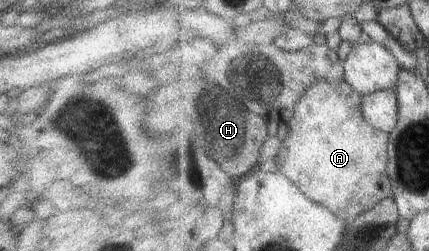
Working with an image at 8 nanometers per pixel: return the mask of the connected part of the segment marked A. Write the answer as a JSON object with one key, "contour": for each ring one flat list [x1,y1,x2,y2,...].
{"contour":[[320,79,316,84,311,83,297,101,293,117,287,123,288,133,291,135,286,136,274,156,279,165,277,172,287,175,293,183,299,183,299,189,309,199,331,207,331,211,335,211,343,219,360,217,371,207,378,206,387,198,393,198,391,179,387,174,390,133,375,129,367,122,362,113,363,99,364,95,355,91,344,79,339,83,329,83,327,79]]}

